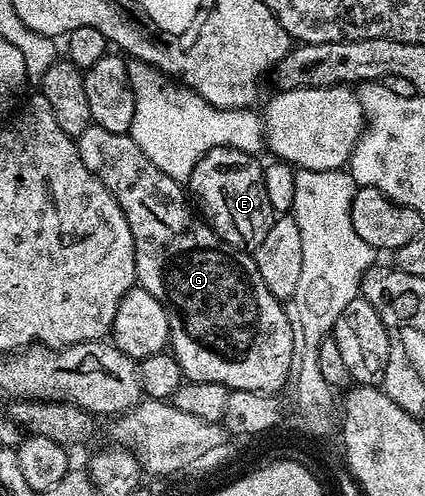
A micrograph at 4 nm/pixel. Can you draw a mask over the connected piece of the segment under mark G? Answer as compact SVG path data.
M90 123L87 131L83 131L83 135L76 138L76 142L83 163L87 163L87 171L94 173L107 187L107 191L111 191L111 195L117 200L123 215L127 219L127 227L131 227L131 239L135 243L137 285L151 295L155 295L155 299L159 299L159 303L163 303L163 307L169 313L168 348L171 350L174 359L178 361L182 378L190 381L202 381L203 383L219 383L220 385L226 385L230 391L234 389L255 391L256 393L277 393L281 391L281 388L285 385L285 380L288 377L290 380L291 370L295 365L295 325L287 312L286 306L278 301L275 295L271 295L271 291L267 291L267 283L263 283L263 275L259 275L259 267L254 263L252 256L244 249L236 249L233 245L228 245L208 223L202 220L195 212L182 182L171 179L171 175L163 175L163 171L159 171L159 167L155 167L155 163L151 163L151 159L147 159L147 155L143 155L143 151L139 151L139 143L135 143L135 139L130 137L128 133L106 131L105 128Z

